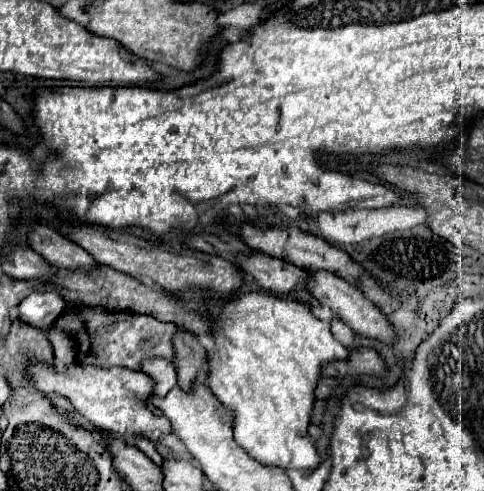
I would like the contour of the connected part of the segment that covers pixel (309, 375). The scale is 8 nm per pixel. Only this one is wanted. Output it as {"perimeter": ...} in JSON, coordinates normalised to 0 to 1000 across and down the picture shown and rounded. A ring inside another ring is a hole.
{"perimeter":[[[508,595],[508,599],[496,599],[492,607],[483,611],[471,611],[471,615],[459,615],[455,619],[455,635],[450,640],[438,640],[430,631],[417,635],[421,644],[434,644],[438,652],[438,664],[434,664],[434,680],[442,688],[442,713],[430,717],[430,754],[426,754],[426,770],[430,770],[430,786],[434,794],[455,811],[455,819],[463,827],[471,827],[475,835],[483,835],[483,896],[521,929],[529,933],[533,941],[541,945],[554,945],[554,949],[587,949],[587,953],[616,953],[616,957],[645,957],[661,945],[661,933],[657,933],[657,921],[653,921],[653,908],[636,896],[636,864],[640,864],[640,839],[645,839],[645,823],[649,823],[649,790],[657,782],[657,770],[661,770],[661,741],[665,737],[678,737],[678,733],[715,733],[719,729],[719,713],[686,684],[682,676],[682,656],[669,656],[669,652],[657,652],[640,623],[620,615],[620,611],[607,611],[607,607],[579,607],[579,603],[562,603],[554,595]]]}

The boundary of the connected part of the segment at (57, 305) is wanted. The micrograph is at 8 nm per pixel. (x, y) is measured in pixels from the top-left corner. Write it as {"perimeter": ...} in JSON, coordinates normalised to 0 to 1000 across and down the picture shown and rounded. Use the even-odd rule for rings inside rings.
{"perimeter":[[[103,591],[103,595],[66,595],[58,607],[45,611],[37,623],[37,640],[45,656],[74,664],[74,668],[99,668],[136,627],[136,611],[128,599]]]}

